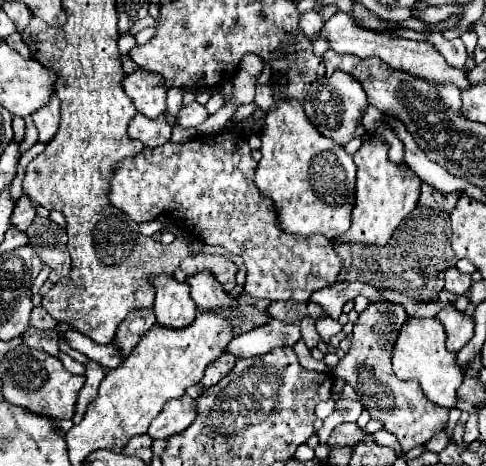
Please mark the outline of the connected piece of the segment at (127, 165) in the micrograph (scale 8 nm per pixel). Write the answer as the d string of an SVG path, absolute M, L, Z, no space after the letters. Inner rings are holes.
M254 103L238 105L228 127L216 135L194 137L186 143L168 143L156 149L144 149L140 155L122 161L116 167L116 173L110 181L110 201L114 207L128 213L136 223L152 221L154 215L168 213L184 235L190 235L196 239L202 237L198 239L200 243L220 245L230 253L240 255L244 259L247 270L244 293L258 299L268 299L268 301L278 301L278 299L308 301L316 289L322 289L336 281L336 275L340 273L342 263L332 249L332 241L326 239L324 235L302 237L302 235L292 235L282 231L278 227L278 213L274 209L272 199L262 195L254 185L256 161L250 155L250 145L243 136L232 133L230 129L238 121L248 119L254 107L256 107Z

